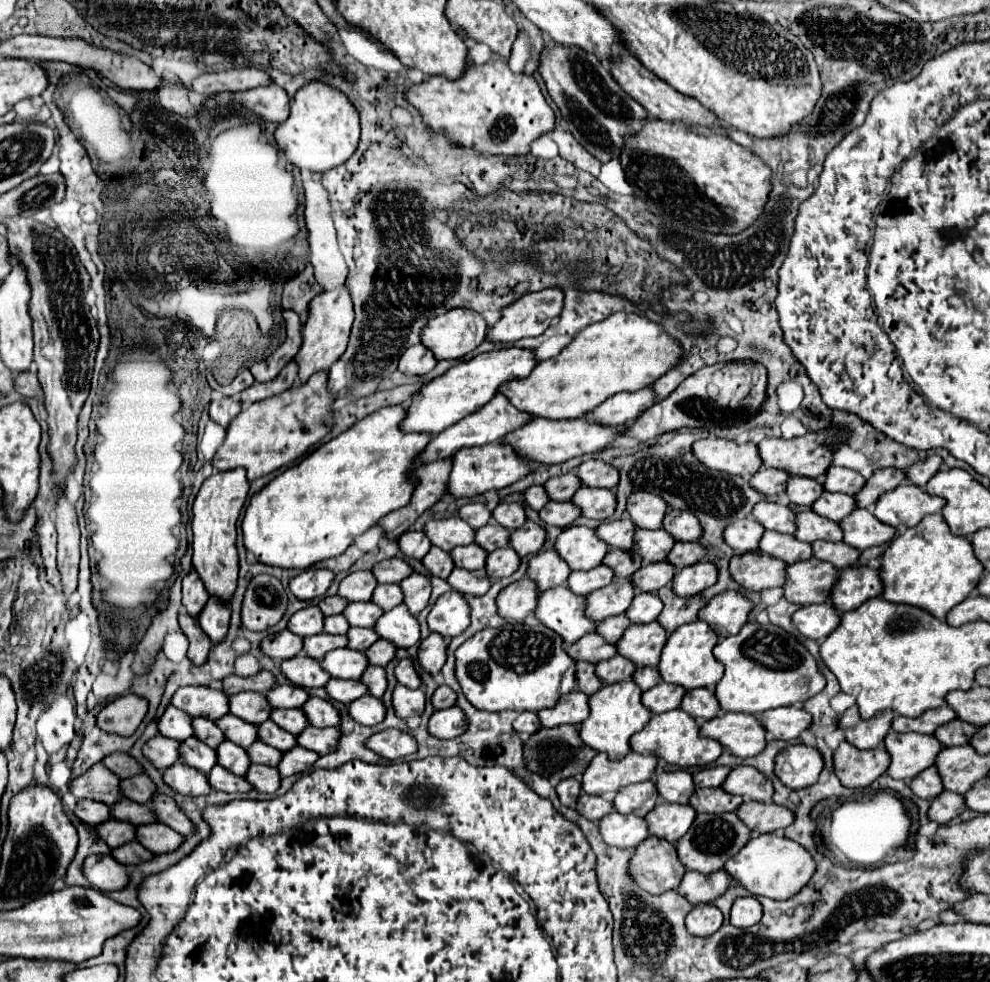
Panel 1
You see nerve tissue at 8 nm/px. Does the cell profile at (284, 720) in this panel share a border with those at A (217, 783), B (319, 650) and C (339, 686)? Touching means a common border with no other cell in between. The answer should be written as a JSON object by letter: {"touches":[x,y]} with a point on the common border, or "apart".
{"A":"apart","B":"apart","C":"apart"}

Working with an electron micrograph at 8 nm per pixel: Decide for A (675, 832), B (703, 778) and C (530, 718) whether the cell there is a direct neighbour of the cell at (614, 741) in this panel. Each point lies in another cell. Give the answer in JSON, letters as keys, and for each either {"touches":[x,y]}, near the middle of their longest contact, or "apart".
{"A":"apart","B":"apart","C":"apart"}

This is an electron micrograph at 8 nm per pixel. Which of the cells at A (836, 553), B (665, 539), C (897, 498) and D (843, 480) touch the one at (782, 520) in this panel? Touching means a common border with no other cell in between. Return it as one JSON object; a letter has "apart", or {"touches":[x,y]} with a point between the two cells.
{"A":"apart","B":"apart","C":"apart","D":"apart"}

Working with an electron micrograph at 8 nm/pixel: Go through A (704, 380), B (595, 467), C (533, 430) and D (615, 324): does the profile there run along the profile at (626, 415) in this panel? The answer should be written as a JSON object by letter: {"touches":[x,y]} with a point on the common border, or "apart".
{"A":{"touches":[643,412]},"B":"apart","C":{"touches":[606,424]},"D":{"touches":[615,394]}}

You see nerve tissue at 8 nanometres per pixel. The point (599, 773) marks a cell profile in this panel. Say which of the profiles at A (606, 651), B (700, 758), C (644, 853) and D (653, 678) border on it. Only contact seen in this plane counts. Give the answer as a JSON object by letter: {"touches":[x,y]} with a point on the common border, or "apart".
{"A":"apart","B":{"touches":[646,753]},"C":"apart","D":"apart"}

